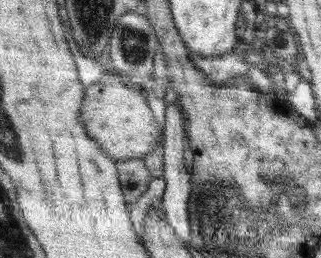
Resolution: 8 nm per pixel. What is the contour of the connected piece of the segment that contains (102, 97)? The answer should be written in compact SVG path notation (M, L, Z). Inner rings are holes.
M116 74L106 76L86 88L86 98L82 98L82 110L78 110L78 122L82 122L82 128L86 134L98 144L102 154L110 156L110 160L144 160L150 154L154 154L158 140L162 132L158 130L158 122L150 106L146 106L148 100L136 88L128 88L128 82L118 78Z

